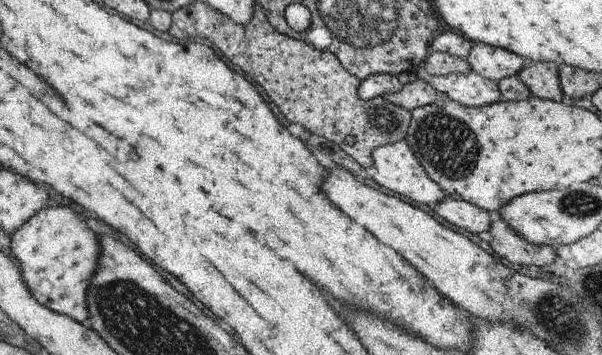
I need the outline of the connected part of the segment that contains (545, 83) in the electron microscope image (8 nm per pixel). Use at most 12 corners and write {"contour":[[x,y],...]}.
{"contour":[[527,61],[517,75],[533,96],[563,98],[557,63]]}

